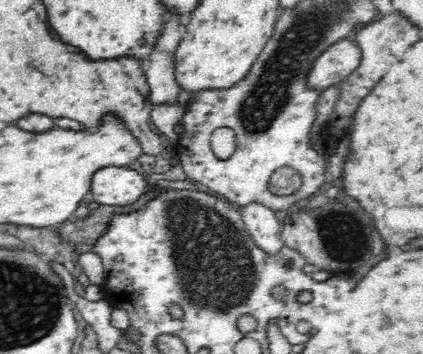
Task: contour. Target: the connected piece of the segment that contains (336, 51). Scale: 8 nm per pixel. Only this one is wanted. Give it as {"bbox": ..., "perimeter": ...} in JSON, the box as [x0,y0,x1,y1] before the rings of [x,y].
{"bbox":[309,38,362,89],"perimeter":[[[356,38],[344,39],[340,42],[336,42],[334,46],[331,46],[316,62],[310,74],[309,81],[314,87],[320,87],[326,89],[332,84],[342,84],[343,80],[352,74],[358,66],[362,64],[362,45],[356,41]]]}

